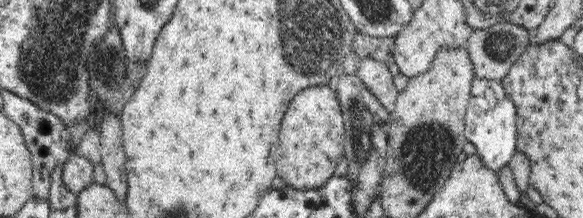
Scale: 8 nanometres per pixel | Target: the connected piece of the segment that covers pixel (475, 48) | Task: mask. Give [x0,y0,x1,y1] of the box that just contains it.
[466,22,533,81]

